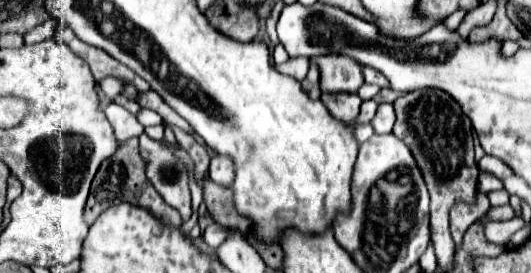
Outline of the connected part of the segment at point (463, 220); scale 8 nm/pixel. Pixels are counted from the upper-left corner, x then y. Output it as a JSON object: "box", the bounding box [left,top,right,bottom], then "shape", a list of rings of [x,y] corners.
{"box":[450,192,490,244],"shape":[[[476,192],[476,204],[454,204],[450,212],[450,230],[456,244],[462,242],[462,236],[470,224],[484,216],[490,202],[484,192]]]}

